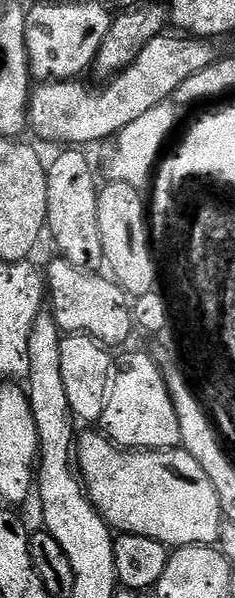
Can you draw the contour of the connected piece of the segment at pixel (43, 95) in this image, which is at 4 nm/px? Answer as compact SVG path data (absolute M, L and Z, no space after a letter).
M192 35L169 36L151 39L151 43L139 51L139 59L135 59L131 67L102 84L105 86L94 93L89 93L81 79L38 84L29 99L28 128L34 129L45 141L62 141L65 147L86 147L92 141L116 138L121 130L133 125L135 119L147 115L149 109L166 104L191 75L203 71L203 67L211 67L211 63L218 60L219 52L212 40Z

